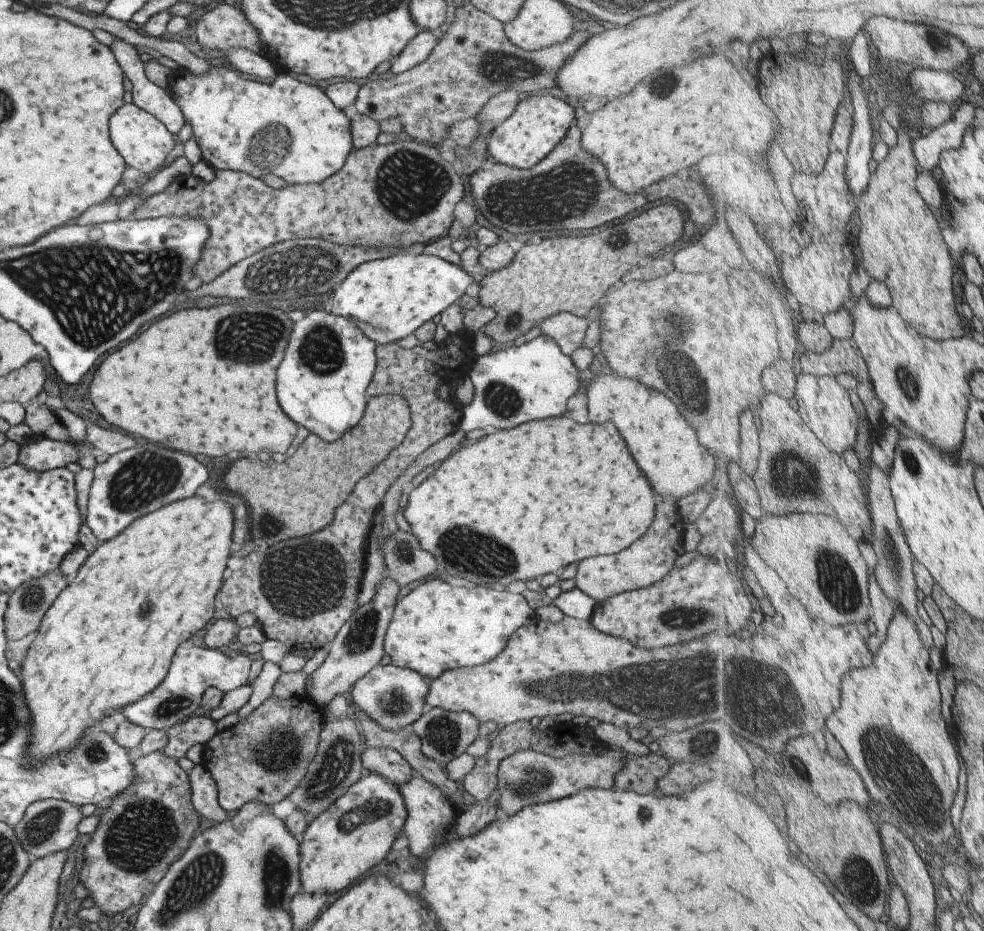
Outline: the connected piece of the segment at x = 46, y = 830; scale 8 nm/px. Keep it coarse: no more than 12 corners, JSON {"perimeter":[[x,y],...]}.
{"perimeter":[[30,804],[13,828],[32,860],[67,851],[80,807]]}

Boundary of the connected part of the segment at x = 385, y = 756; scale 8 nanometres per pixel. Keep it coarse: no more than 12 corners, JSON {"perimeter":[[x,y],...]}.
{"perimeter":[[366,746],[363,766],[398,785],[416,771],[393,749]]}

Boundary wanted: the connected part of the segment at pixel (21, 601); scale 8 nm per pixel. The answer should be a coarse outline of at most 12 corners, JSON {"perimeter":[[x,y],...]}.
{"perimeter":[[59,568],[9,596],[5,638],[35,636],[67,586]]}

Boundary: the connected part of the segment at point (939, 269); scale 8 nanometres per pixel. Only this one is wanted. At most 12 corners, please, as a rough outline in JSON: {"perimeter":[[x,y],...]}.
{"perimeter":[[900,143],[860,204],[857,260],[936,341],[966,337],[954,260]]}

